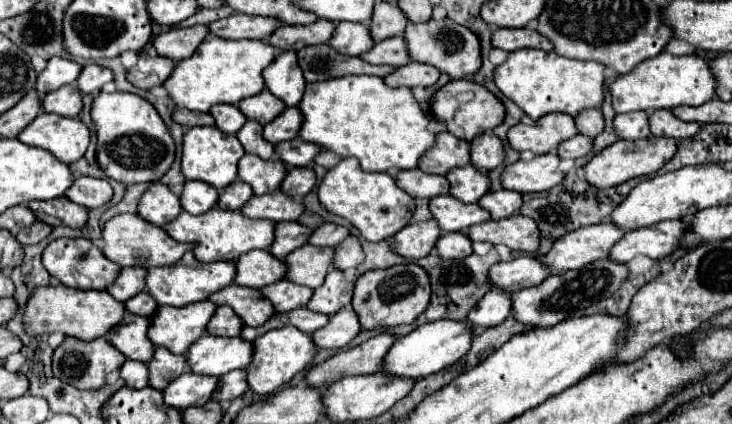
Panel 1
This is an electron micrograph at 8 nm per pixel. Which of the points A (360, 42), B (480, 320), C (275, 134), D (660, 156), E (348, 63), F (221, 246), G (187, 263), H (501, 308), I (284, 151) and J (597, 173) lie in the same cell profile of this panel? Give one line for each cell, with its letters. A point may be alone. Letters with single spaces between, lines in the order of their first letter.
A
B H
C
D J
E
F
G
I

